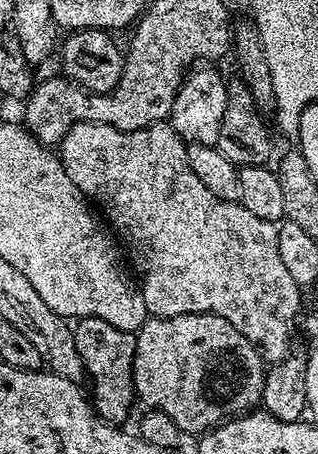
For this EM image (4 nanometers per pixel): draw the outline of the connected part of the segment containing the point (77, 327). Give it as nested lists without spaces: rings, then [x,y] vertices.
[[[81,318],[73,326],[77,352],[84,362],[86,377],[91,380],[91,390],[89,389],[89,398],[95,407],[96,414],[104,422],[112,424],[123,424],[123,421],[131,414],[131,405],[136,405],[135,385],[131,377],[133,376],[133,362],[135,360],[135,334],[129,330],[113,328],[109,320],[100,318]]]

